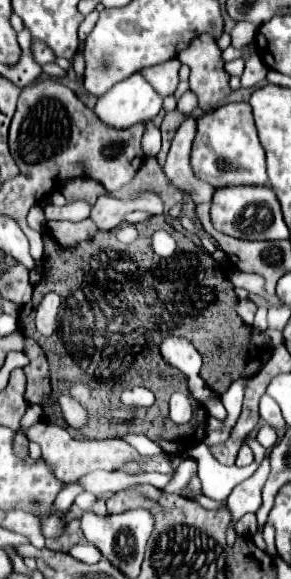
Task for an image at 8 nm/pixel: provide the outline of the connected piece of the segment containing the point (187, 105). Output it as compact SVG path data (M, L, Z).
M187 91L178 100L177 108L183 112L183 114L191 114L191 110L198 105L198 99L194 93Z

